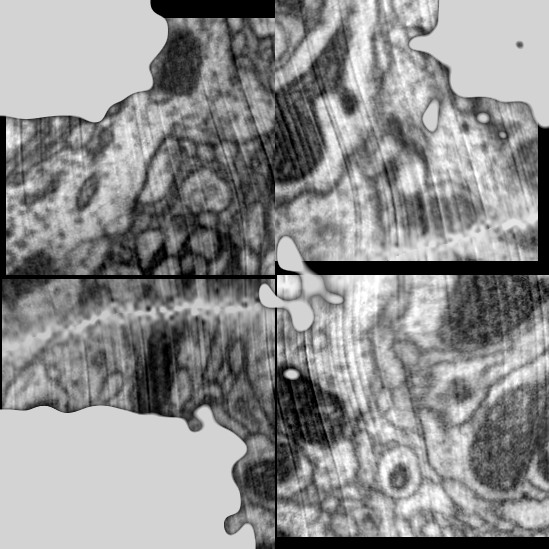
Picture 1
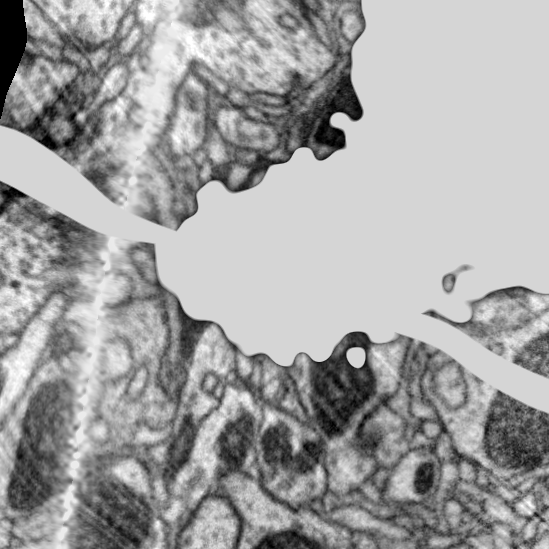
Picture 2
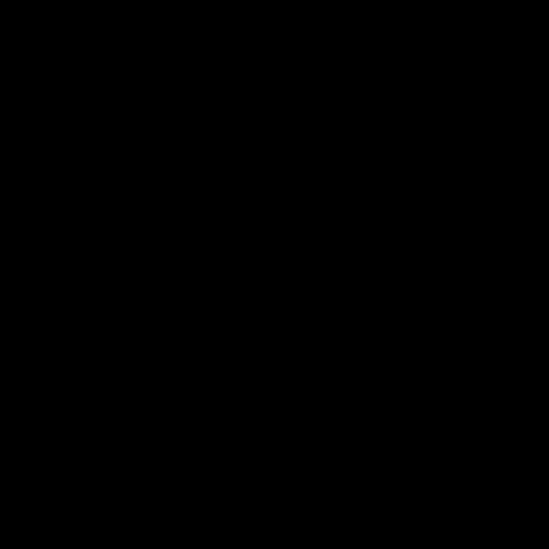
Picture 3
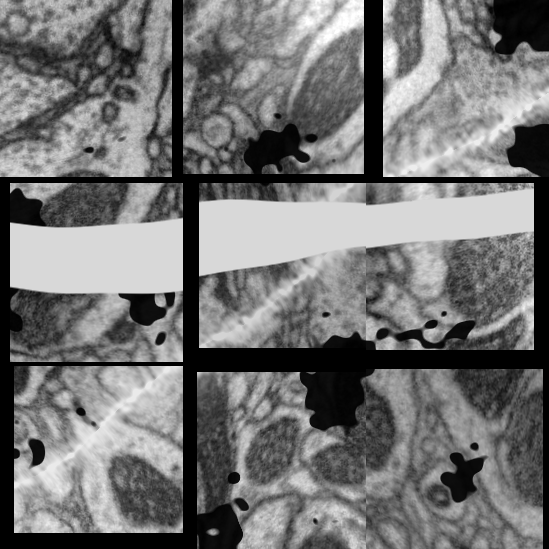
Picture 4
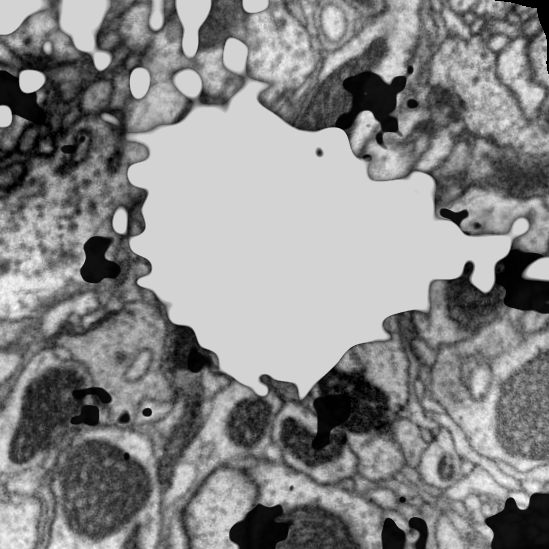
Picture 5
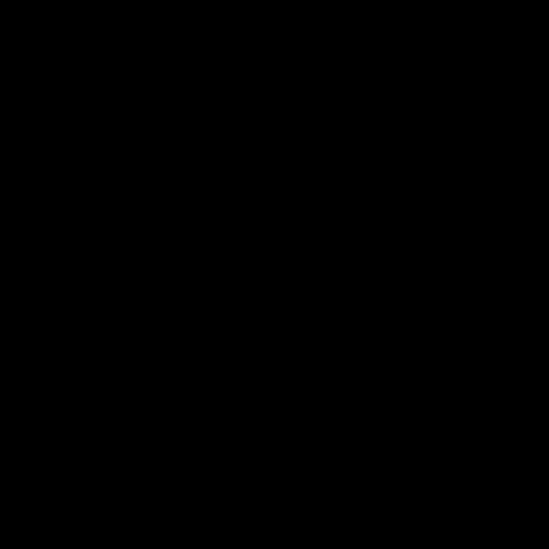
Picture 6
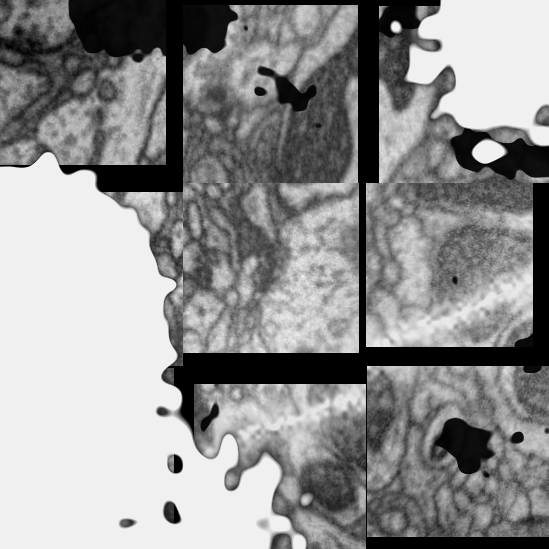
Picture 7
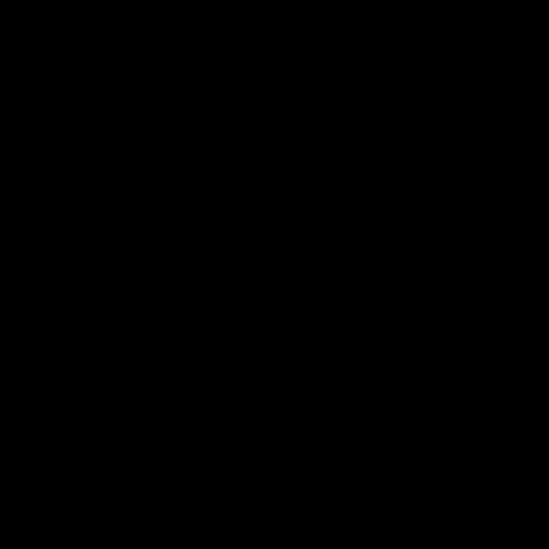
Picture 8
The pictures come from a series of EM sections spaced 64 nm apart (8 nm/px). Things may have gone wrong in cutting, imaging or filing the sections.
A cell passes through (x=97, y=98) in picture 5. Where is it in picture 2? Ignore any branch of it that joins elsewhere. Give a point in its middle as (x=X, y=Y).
(x=116, y=80)

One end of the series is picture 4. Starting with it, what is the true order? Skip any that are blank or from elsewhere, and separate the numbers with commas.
4, 7, 1, 5, 2

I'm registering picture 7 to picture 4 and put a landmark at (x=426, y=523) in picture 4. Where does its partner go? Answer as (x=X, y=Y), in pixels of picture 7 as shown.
(x=425, y=485)

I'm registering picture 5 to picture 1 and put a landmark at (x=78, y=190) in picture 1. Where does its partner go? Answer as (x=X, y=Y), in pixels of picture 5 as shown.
(x=107, y=159)

